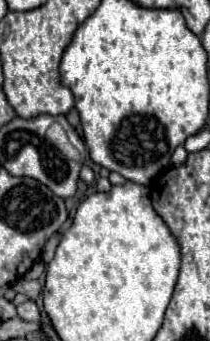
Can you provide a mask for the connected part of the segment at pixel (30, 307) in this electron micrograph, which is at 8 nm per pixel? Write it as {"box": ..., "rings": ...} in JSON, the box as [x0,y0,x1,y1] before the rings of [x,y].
{"box":[18,299,40,321],"rings":[[[32,299],[18,305],[18,315],[24,321],[40,321],[40,311],[38,311],[38,307],[36,307],[36,303]]]}

